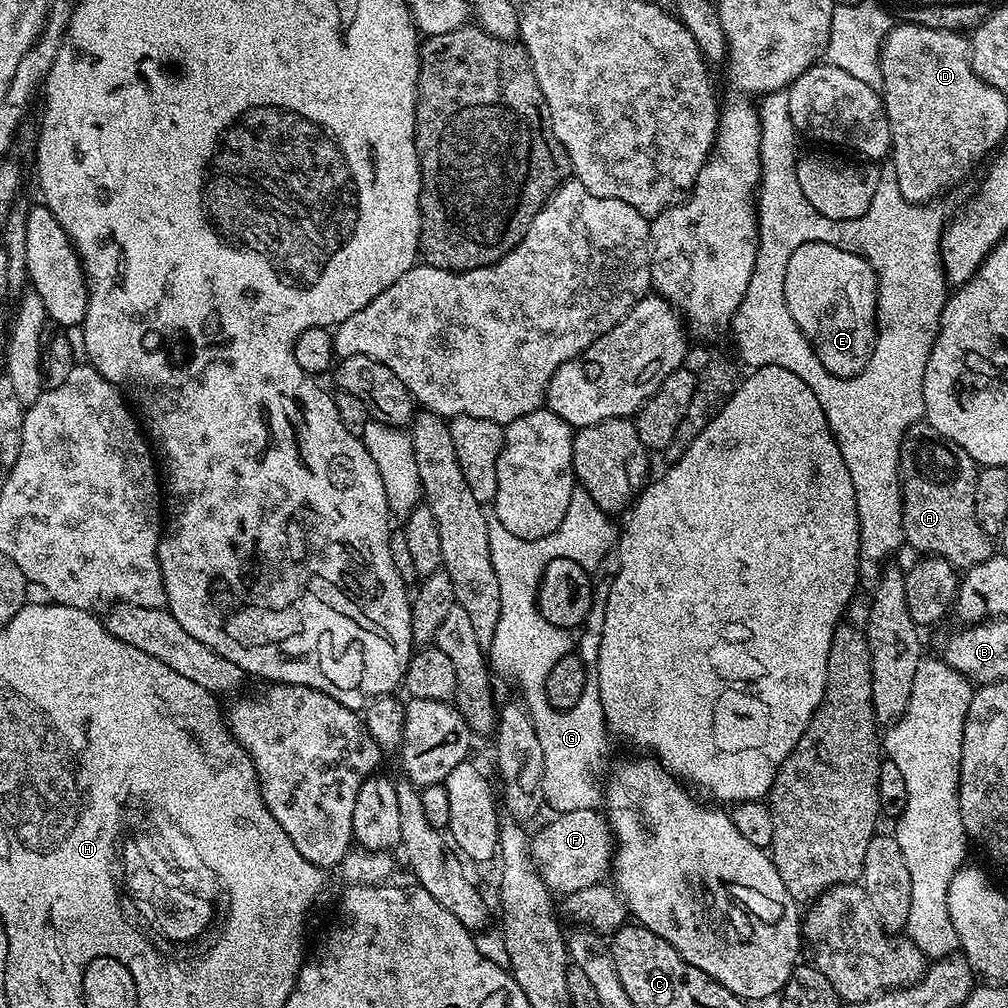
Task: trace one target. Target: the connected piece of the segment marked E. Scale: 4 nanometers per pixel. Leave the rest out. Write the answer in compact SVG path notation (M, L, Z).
M832 242L832 254L846 254L848 268L864 268L866 270L864 274L868 274L868 278L874 278L874 292L870 294L870 296L874 296L874 300L872 300L874 306L872 306L870 320L866 322L866 330L862 328L862 324L856 324L854 290L842 290L842 288L846 288L846 286L842 286L842 280L822 280L824 276L818 276L818 268L812 268L812 264L818 260L812 260L812 258L804 260L800 264L810 264L810 266L798 266L798 268L796 266L792 268L792 260L790 260L790 266L786 268L786 274L790 272L790 276L786 276L786 294L788 294L792 314L796 316L800 326L804 326L804 330L818 342L820 358L816 362L822 368L822 372L852 374L852 372L860 370L864 362L870 362L870 354L880 344L880 338L882 338L880 274L876 270L876 266L872 264L868 252L858 250L858 246L852 246L852 242L850 242L850 248L844 248L842 244Z

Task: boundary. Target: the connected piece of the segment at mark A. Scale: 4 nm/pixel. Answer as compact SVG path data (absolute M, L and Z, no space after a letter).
M917 422L911 424L904 432L902 438L902 446L900 447L900 493L904 495L904 544L912 547L916 554L927 556L940 556L946 562L953 565L957 570L967 570L989 560L994 555L993 537L986 534L986 530L982 530L982 526L976 517L974 510L974 490L976 489L976 474L978 465L974 458L970 458L970 454L966 454L966 450L962 450L962 446L958 446L954 442L950 442L942 434L938 434L938 430L934 430L934 426L930 426L926 422Z

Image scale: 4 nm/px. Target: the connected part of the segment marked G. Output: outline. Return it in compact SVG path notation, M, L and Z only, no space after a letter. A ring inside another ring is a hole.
M577 486L572 489L566 518L562 518L558 530L537 540L523 540L510 534L510 530L506 530L506 526L495 518L488 521L490 562L494 562L494 574L498 574L500 617L498 630L494 630L494 642L486 654L491 671L497 677L513 680L524 695L521 696L522 702L528 707L534 722L534 734L538 734L538 742L542 745L544 802L556 814L601 807L602 792L598 784L596 788L596 771L604 764L606 725L603 712L593 715L589 709L575 707L560 711L547 700L544 693L547 675L563 655L573 651L574 636L569 629L554 626L542 618L540 607L536 604L536 592L540 589L540 579L546 566L554 562L554 558L570 558L589 570L595 569L595 564L611 548L613 551L618 540L617 525L615 528L608 520L611 519L601 510L598 502L590 498L586 489Z

